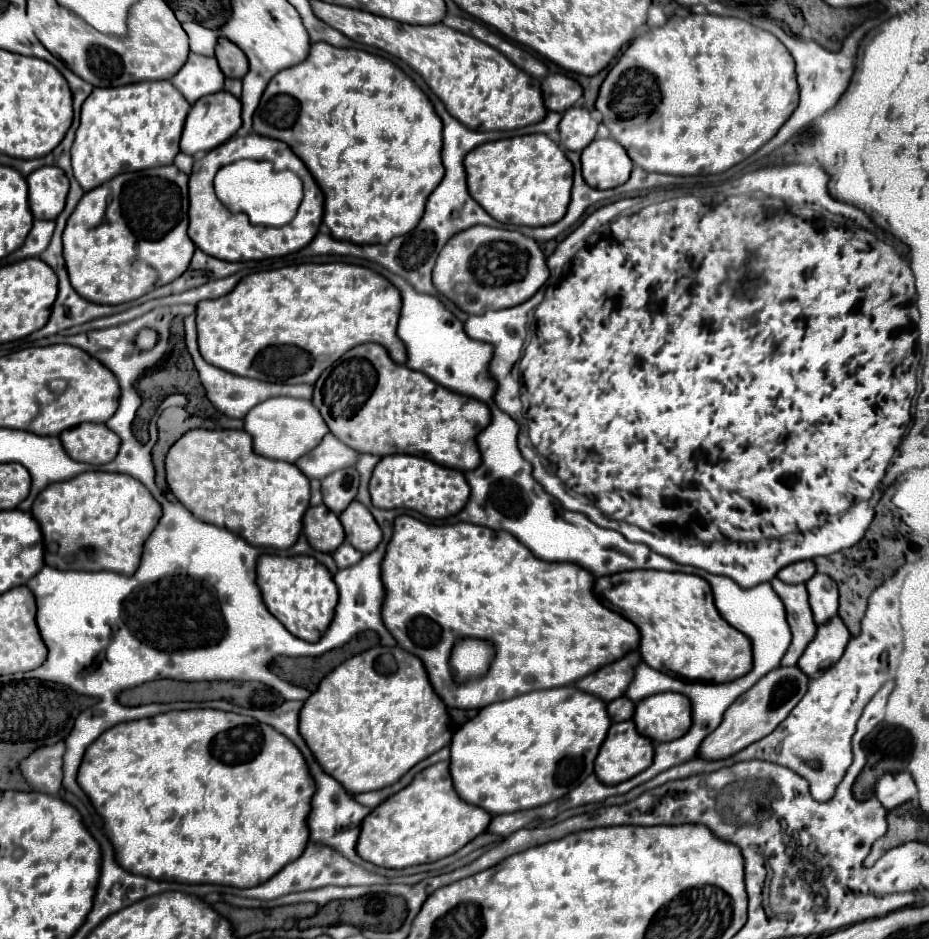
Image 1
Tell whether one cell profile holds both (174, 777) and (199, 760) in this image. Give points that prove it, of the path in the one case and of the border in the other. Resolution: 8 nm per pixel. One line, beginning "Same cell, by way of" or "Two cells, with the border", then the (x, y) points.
Same cell, by way of (187, 773)

